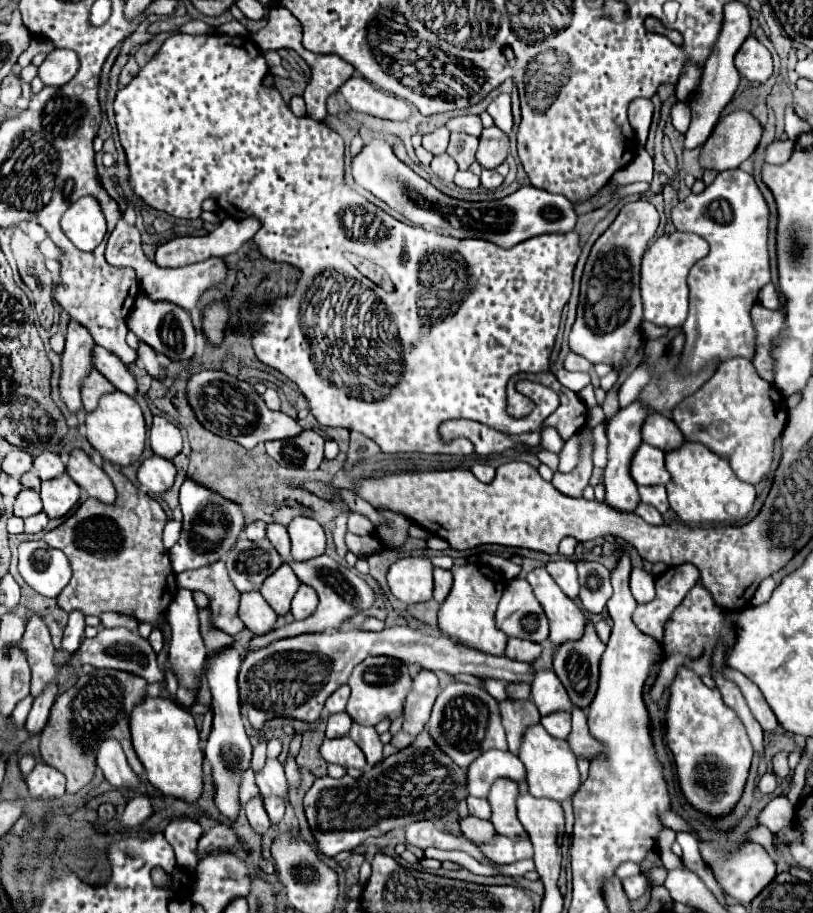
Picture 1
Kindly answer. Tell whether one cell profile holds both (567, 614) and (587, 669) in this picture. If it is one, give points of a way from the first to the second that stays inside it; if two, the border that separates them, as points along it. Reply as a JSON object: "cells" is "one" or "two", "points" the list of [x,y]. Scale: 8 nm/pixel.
{"cells":"two","points":[[556,649],[558,649],[558,647],[563,646],[564,643],[579,642],[580,639],[583,639],[588,622]]}

